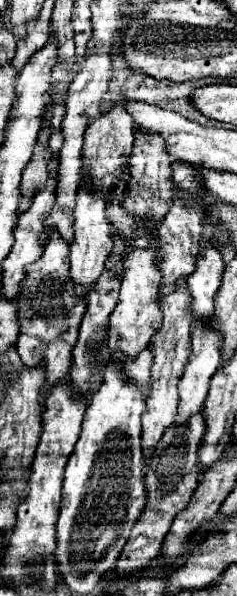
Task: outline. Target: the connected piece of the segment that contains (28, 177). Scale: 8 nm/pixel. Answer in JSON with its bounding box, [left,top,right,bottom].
[19,129,49,211]

